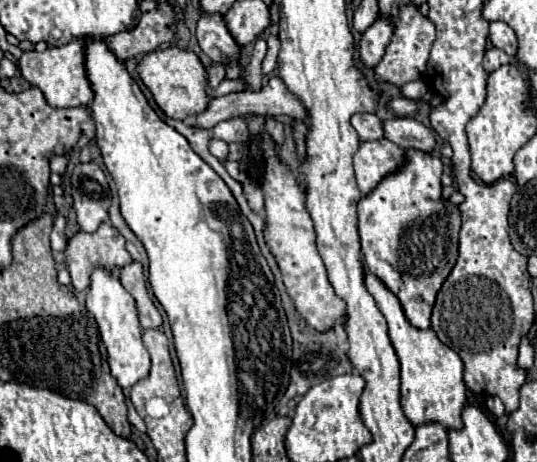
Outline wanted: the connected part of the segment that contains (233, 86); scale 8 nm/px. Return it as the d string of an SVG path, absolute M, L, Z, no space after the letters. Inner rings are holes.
M238 78L238 80L224 80L218 88L214 88L214 90L210 90L210 96L212 98L216 98L216 96L224 96L224 94L230 94L230 92L240 92L240 90L244 90L248 84L242 80L242 78Z

